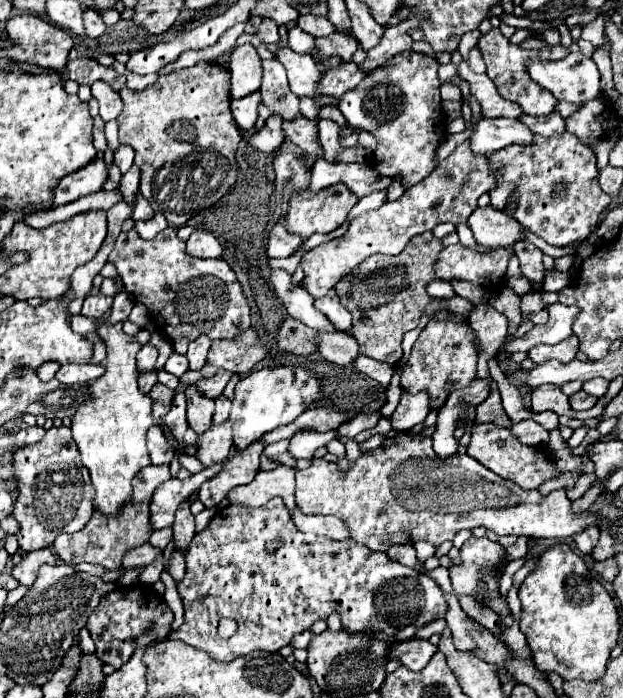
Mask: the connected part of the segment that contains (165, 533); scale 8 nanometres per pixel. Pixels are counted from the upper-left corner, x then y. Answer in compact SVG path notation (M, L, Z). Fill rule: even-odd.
M166 527L166 529L160 529L160 531L154 531L148 539L148 543L152 547L158 547L158 549L166 549L166 545L170 543L170 537L172 537L172 529Z

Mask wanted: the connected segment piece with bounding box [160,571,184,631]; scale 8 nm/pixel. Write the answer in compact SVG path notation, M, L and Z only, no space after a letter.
M163 571L160 575L160 580L164 583L166 588L163 599L174 614L174 621L171 625L171 631L173 631L179 629L182 623L184 623L184 606L172 576L167 571Z

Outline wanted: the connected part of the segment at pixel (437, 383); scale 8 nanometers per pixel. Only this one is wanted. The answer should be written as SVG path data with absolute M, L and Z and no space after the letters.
M430 321L420 337L416 339L410 361L402 369L400 383L408 393L418 393L418 391L428 391L434 409L442 407L448 393L454 389L466 387L472 379L476 379L476 363L478 363L478 349L474 345L474 331L466 323L456 321Z

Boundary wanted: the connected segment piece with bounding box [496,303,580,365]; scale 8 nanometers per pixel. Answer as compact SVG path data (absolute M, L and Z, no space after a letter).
M562 303L550 305L548 307L548 313L550 313L548 323L546 325L536 325L526 335L522 335L518 339L512 339L512 341L506 341L506 345L502 347L502 353L496 355L498 365L508 361L510 353L516 353L516 351L526 351L528 353L532 347L536 347L540 343L556 345L562 339L570 337L572 335L572 321L578 315L578 311L580 309L568 307L568 305L562 305Z

